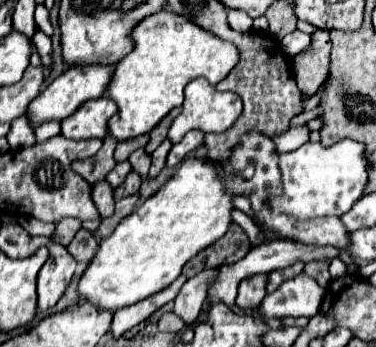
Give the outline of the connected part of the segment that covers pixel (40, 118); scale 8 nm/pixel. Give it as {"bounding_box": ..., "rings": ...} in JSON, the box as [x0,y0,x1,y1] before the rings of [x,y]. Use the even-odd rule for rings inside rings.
{"bounding_box":[26,66,114,128],"rings":[[[72,66],[72,68],[68,68],[30,102],[30,106],[26,110],[26,118],[28,118],[30,126],[36,128],[48,120],[64,120],[86,100],[100,98],[112,78],[112,72],[114,72],[114,66]]]}

